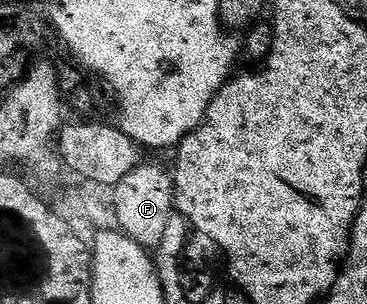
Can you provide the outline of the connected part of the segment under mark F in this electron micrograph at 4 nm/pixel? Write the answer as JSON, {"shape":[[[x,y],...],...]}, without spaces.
{"shape":[[[141,162],[116,188],[111,199],[113,203],[115,226],[129,235],[135,243],[145,249],[159,247],[166,225],[174,214],[174,184],[169,168],[159,167],[156,163]]]}

